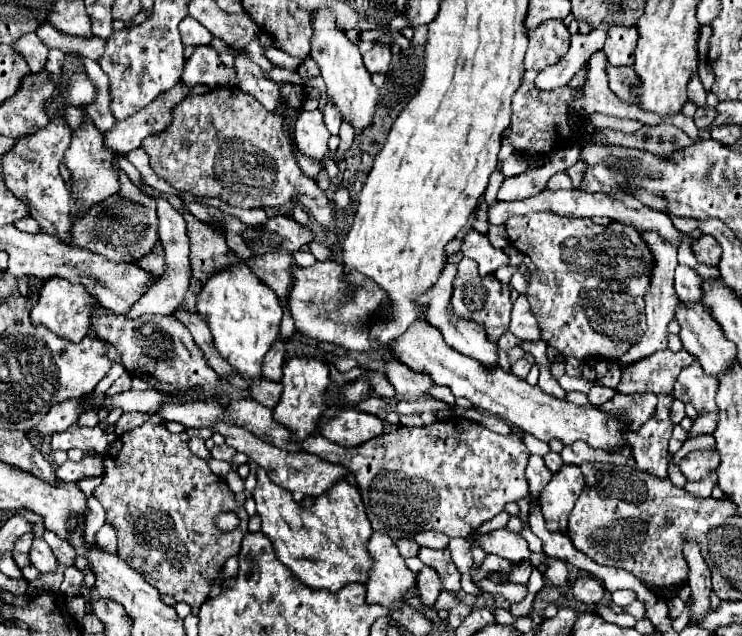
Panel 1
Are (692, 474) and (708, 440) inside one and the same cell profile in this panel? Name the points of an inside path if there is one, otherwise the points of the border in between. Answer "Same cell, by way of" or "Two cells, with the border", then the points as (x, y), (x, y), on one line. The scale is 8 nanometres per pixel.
Two cells, with the border (680, 466), (680, 461), (683, 458), (685, 458), (685, 456), (687, 456), (689, 452), (694, 452), (695, 450), (711, 450), (712, 452), (717, 451)

